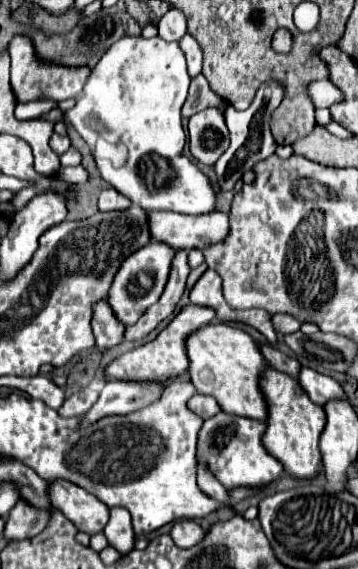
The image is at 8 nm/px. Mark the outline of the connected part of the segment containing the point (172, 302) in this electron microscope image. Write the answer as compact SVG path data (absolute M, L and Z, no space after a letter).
M178 250L176 258L174 258L174 270L170 272L170 282L166 284L166 290L162 294L162 298L150 306L136 324L126 326L124 330L124 338L126 340L142 340L144 336L148 336L162 320L166 320L168 316L172 316L182 292L184 292L184 284L188 278L188 262L186 262L186 252Z

